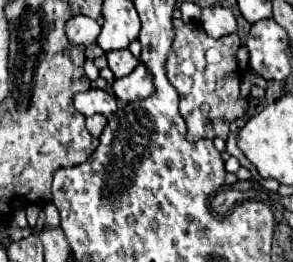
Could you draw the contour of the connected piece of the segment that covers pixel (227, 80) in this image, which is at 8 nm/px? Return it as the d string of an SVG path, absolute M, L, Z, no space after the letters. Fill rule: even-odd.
M175 20L173 24L175 40L167 62L167 76L181 96L179 110L187 122L187 140L197 142L201 138L227 138L229 122L241 118L247 110L247 100L239 94L241 72L235 60L235 52L241 46L239 36L231 34L215 40L201 30L199 22L185 24L183 20ZM217 122L223 122L223 126Z

